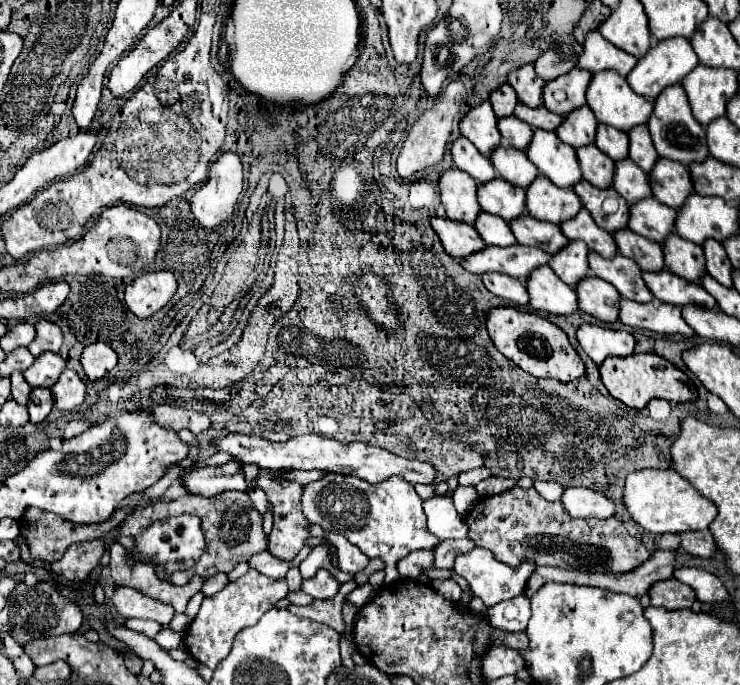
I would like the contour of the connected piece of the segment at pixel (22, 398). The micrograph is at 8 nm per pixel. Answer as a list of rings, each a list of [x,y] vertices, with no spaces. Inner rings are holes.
[[[21,372],[11,374],[11,398],[17,404],[23,404],[25,406],[29,402],[29,394],[31,394],[31,386],[25,382],[23,374]]]

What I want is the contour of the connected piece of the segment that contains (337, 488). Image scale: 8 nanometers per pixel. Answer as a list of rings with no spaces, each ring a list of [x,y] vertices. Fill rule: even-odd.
[[[327,474],[325,478],[307,484],[303,492],[303,514],[309,522],[321,528],[343,534],[369,558],[381,558],[385,562],[385,584],[399,582],[397,562],[409,552],[425,548],[433,550],[441,540],[435,538],[425,524],[423,500],[409,482],[403,478],[389,478],[387,482],[369,484],[355,476]]]

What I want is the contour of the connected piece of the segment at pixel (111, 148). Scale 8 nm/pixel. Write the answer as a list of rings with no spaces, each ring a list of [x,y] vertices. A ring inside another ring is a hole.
[[[201,10],[199,26],[187,46],[175,58],[169,58],[159,68],[155,68],[155,72],[145,80],[145,84],[135,90],[127,104],[113,116],[111,128],[101,144],[101,152],[95,152],[93,162],[85,170],[65,180],[59,180],[51,188],[35,194],[31,202],[27,202],[21,210],[9,216],[7,222],[3,222],[1,230],[5,248],[15,260],[21,260],[31,252],[47,250],[55,244],[65,244],[71,238],[79,238],[87,222],[103,208],[117,206],[119,202],[145,208],[163,206],[163,202],[169,202],[181,196],[181,192],[187,192],[207,180],[213,156],[221,150],[225,138],[229,112],[227,86],[209,60],[215,16],[217,10]]]

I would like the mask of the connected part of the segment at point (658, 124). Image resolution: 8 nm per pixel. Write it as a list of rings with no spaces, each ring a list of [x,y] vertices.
[[[673,84],[667,86],[653,102],[653,114],[647,122],[649,130],[651,130],[651,138],[653,144],[659,152],[661,158],[669,158],[681,164],[693,164],[693,162],[705,162],[709,156],[707,150],[707,136],[705,136],[705,128],[695,120],[687,94],[683,90],[681,84]]]

